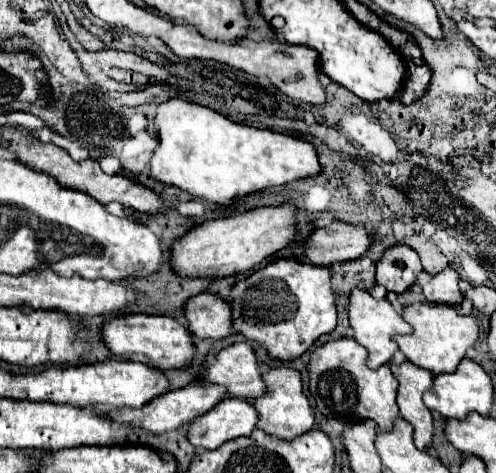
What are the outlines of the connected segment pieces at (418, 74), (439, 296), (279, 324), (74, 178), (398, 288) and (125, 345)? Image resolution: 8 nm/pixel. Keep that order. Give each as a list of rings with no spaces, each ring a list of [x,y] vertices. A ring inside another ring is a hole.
[[[406,57],[406,63],[408,63],[408,79],[404,83],[404,89],[400,91],[400,101],[404,103],[412,103],[412,101],[418,101],[428,85],[430,85],[430,67],[428,65],[418,65],[418,69],[412,65],[412,61]]]
[[[448,267],[442,273],[434,275],[422,289],[424,289],[424,297],[428,303],[438,303],[438,305],[460,305],[464,295],[458,287],[458,273]]]
[[[278,259],[274,263],[268,263],[264,269],[258,269],[250,273],[246,279],[234,283],[228,295],[228,303],[232,307],[232,329],[236,333],[242,333],[254,343],[260,343],[272,359],[280,359],[280,361],[292,361],[300,357],[304,351],[312,347],[312,343],[320,335],[330,333],[336,327],[334,301],[336,297],[330,285],[330,269],[316,267],[312,263],[298,263],[294,259]]]
[[[4,127],[2,129],[2,137],[4,141],[8,141],[8,149],[16,151],[20,157],[22,157],[22,163],[28,165],[30,169],[34,171],[42,171],[46,175],[52,175],[58,179],[60,185],[66,185],[70,189],[76,189],[76,191],[84,191],[88,195],[92,195],[96,201],[100,203],[112,203],[112,201],[118,201],[126,207],[132,207],[136,211],[144,211],[144,213],[164,213],[166,211],[166,201],[156,195],[154,191],[146,189],[144,185],[138,185],[122,175],[106,175],[100,165],[92,159],[86,159],[86,161],[74,161],[64,149],[56,147],[54,143],[40,143],[36,141],[34,137],[22,133],[18,127]]]
[[[400,243],[388,247],[380,257],[380,261],[376,263],[376,283],[384,285],[386,291],[394,291],[394,293],[404,293],[418,279],[420,273],[422,273],[422,265],[418,253],[408,245],[400,245]]]
[[[132,313],[114,317],[102,323],[102,343],[114,357],[138,361],[144,365],[152,365],[154,369],[182,369],[192,363],[194,357],[194,343],[192,333],[182,327],[172,317],[162,315],[146,315],[146,313]]]

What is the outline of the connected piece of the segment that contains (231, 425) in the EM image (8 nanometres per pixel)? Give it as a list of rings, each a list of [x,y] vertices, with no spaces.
[[[224,397],[214,409],[190,423],[188,441],[194,447],[212,451],[230,439],[250,435],[256,421],[258,415],[252,403],[236,397]]]

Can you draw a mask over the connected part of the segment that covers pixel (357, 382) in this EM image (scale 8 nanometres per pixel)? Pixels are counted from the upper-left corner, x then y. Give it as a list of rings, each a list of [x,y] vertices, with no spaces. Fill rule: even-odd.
[[[332,339],[328,343],[324,343],[322,347],[314,349],[310,355],[310,365],[308,365],[308,391],[314,397],[314,403],[318,407],[318,411],[328,417],[328,419],[338,419],[344,425],[354,425],[356,421],[362,419],[372,419],[378,425],[378,431],[390,431],[394,425],[394,419],[400,415],[398,405],[396,405],[396,389],[398,389],[398,381],[394,379],[392,371],[388,365],[382,365],[378,369],[368,369],[366,363],[366,349],[356,343],[354,339]]]

